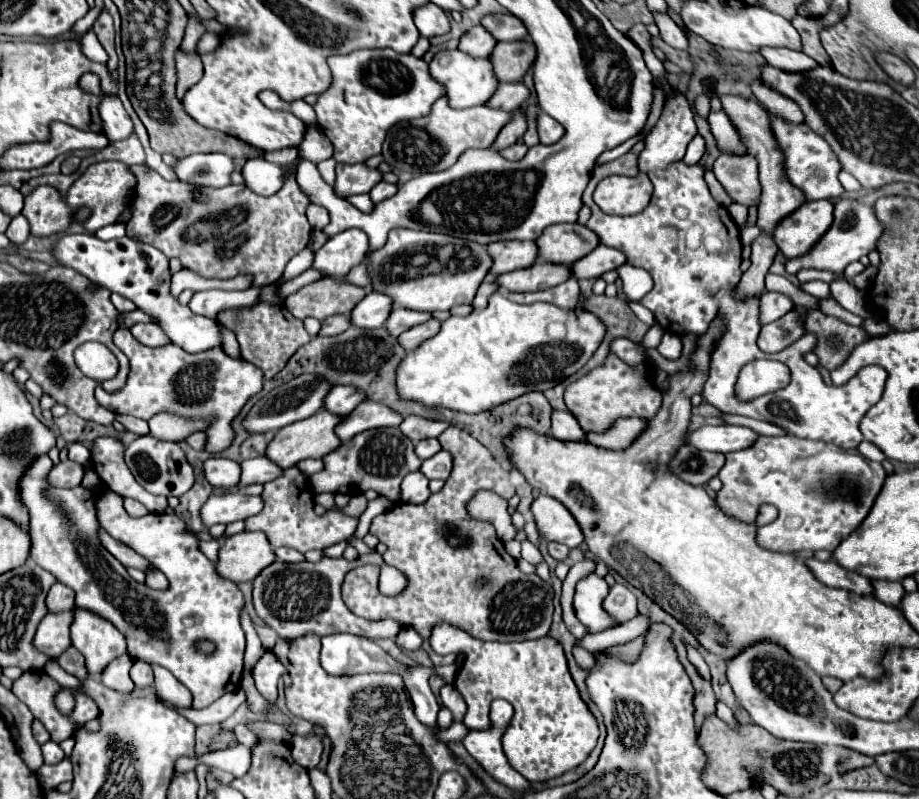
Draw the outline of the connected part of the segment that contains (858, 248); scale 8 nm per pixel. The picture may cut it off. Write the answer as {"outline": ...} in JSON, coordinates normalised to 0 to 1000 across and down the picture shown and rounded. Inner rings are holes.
{"outline":[[[912,249],[908,257],[908,279],[903,289],[890,302],[875,322],[857,324],[855,339],[857,342],[868,342],[871,337],[884,334],[884,337],[901,337],[908,342],[918,342],[918,334],[927,327],[934,327],[936,322],[945,319],[955,309],[958,297],[962,294],[962,282],[951,267],[951,259],[934,252],[934,249]]]}

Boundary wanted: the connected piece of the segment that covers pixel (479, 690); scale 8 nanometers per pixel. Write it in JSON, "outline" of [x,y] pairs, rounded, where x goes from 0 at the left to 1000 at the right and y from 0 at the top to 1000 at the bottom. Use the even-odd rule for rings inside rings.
{"outline":[[[479,777],[472,782],[468,792],[468,810],[474,817],[505,817],[505,827],[496,842],[494,860],[503,867],[509,892],[505,897],[505,907],[509,912],[531,912],[533,910],[533,880],[538,875],[551,875],[559,885],[559,897],[555,905],[555,912],[551,912],[546,922],[548,942],[555,955],[566,970],[570,970],[575,977],[594,977],[607,970],[614,970],[616,965],[631,957],[640,942],[649,935],[651,927],[651,905],[646,895],[640,890],[638,880],[631,875],[631,867],[620,847],[618,830],[612,815],[612,807],[601,797],[579,800],[579,802],[561,802],[561,805],[544,805],[544,802],[520,802],[518,797],[511,797],[511,792],[503,792],[496,782],[490,782],[487,777]]]}

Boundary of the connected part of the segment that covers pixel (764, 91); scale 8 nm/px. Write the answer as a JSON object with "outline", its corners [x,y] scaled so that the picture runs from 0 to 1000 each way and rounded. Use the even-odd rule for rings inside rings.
{"outline":[[[827,99],[818,101],[818,116],[825,121],[825,126],[836,136],[836,141],[851,146],[857,154],[875,154],[875,141],[873,136],[857,121],[853,121],[851,116],[844,116],[840,111],[836,111],[836,106],[831,106]]]}

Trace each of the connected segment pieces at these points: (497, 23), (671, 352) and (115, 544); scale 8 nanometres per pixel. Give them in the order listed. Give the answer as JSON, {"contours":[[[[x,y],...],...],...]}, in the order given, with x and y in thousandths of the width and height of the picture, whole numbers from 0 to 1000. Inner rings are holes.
{"contours":[[[[542,16],[542,19],[529,19],[524,24],[524,31],[542,49],[542,51],[564,51],[575,46],[572,31],[564,26],[564,21],[555,16]]],[[[723,417],[720,422],[720,429],[716,432],[716,439],[718,444],[723,444],[725,449],[738,449],[740,447],[740,439],[742,439],[742,429],[736,419],[731,417]]],[[[109,662],[109,675],[111,675],[113,685],[115,685],[135,710],[146,710],[146,712],[152,712],[152,715],[157,715],[157,717],[161,717],[161,715],[168,712],[168,707],[165,707],[163,702],[159,702],[155,695],[146,692],[141,685],[133,682],[131,677],[122,675],[113,662]]]]}

